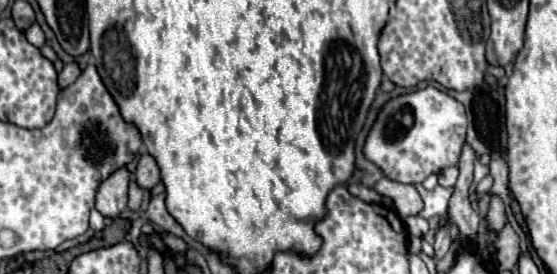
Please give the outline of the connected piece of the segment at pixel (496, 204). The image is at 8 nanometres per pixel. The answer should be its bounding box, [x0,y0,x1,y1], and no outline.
[487,196,507,230]

